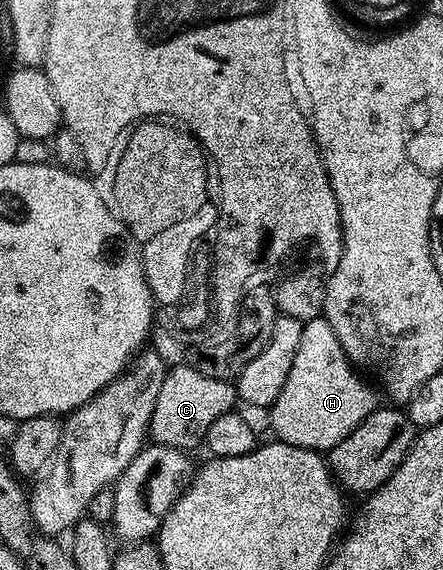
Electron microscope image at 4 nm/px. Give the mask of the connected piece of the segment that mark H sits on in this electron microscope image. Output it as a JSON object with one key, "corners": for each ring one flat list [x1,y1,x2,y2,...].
{"corners":[[323,318,305,320,298,354,294,354,282,394,270,409,273,437,281,444,328,453,378,407,376,392,367,382,346,358,330,322]]}

